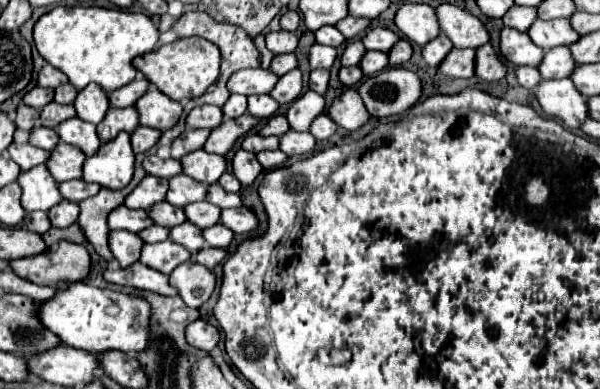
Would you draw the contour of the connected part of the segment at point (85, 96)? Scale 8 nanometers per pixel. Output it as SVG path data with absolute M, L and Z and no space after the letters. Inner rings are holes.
M87 84L83 90L79 90L73 106L75 106L75 112L81 120L91 122L91 124L99 124L109 108L109 100L107 100L107 94L103 92L101 86Z

